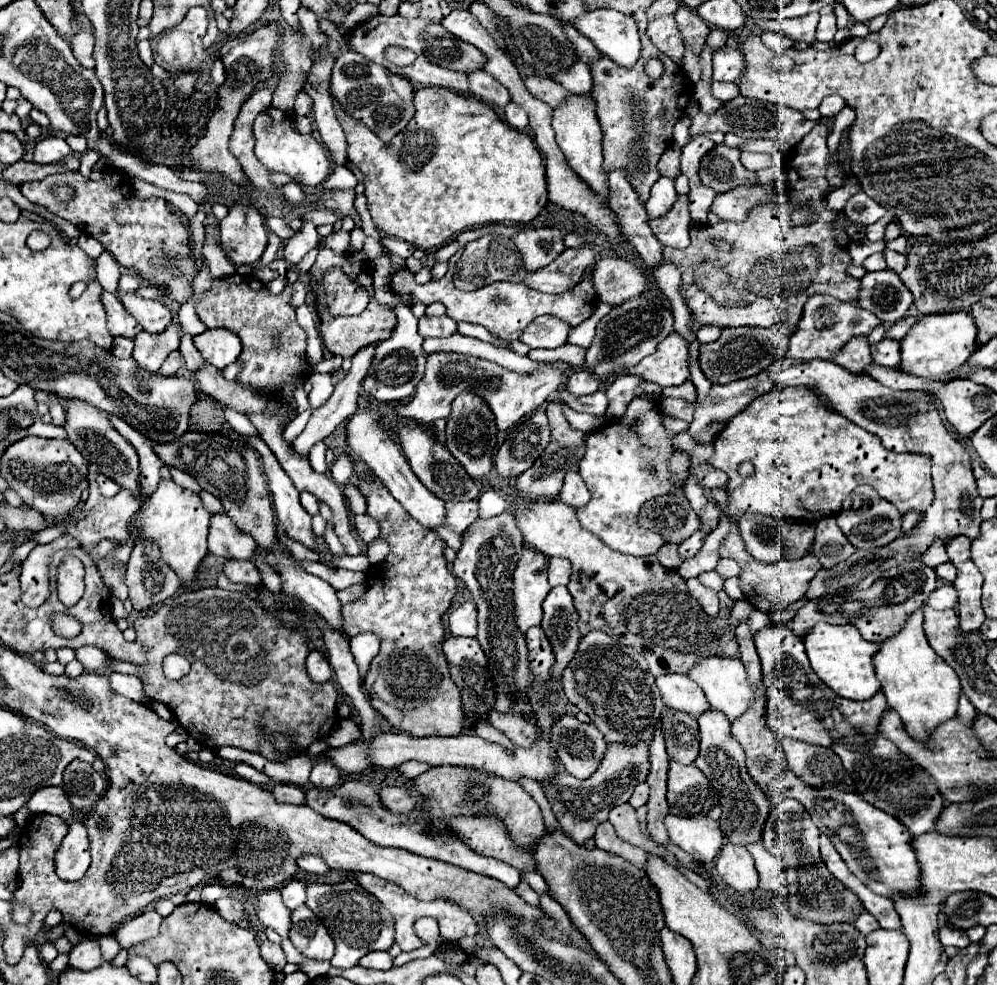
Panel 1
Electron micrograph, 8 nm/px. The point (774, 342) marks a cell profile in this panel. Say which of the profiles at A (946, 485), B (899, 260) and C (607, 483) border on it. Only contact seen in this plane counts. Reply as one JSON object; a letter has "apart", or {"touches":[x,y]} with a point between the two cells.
{"A":{"touches":[774,361]},"B":"apart","C":"apart"}

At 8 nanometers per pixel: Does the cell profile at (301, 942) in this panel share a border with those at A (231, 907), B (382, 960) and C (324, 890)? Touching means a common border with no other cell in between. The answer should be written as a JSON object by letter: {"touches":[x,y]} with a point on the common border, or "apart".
{"A":"apart","B":"apart","C":{"touches":[325,927]}}

